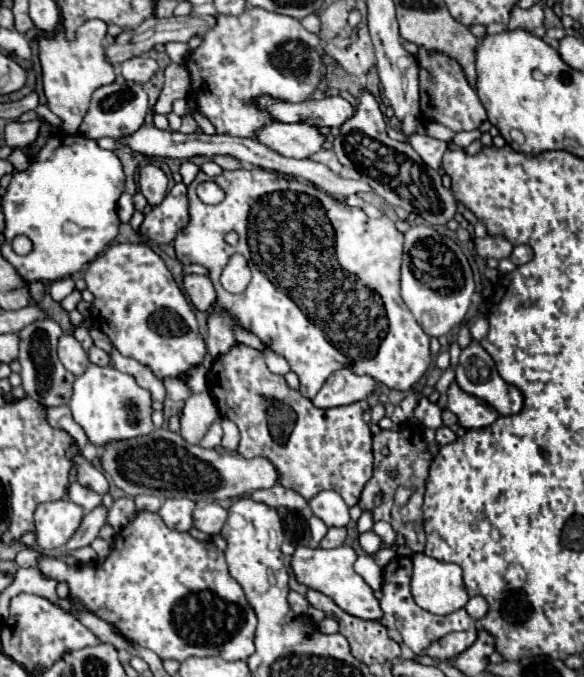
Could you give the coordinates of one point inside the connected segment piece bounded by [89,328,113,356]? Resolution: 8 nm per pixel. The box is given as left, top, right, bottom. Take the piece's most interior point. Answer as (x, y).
(99, 338)

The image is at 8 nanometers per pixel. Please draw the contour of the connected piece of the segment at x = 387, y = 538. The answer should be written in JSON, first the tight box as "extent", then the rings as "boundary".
{"extent":[373,522,395,546],"boundary":[[[375,522],[373,532],[383,540],[385,546],[395,546],[395,532],[387,522]]]}

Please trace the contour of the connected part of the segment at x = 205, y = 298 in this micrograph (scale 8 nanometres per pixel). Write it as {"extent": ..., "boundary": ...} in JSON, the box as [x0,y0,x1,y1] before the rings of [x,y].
{"extent":[185,276,215,312],"boundary":[[[185,276],[185,292],[199,312],[207,312],[215,304],[215,288],[207,276]]]}

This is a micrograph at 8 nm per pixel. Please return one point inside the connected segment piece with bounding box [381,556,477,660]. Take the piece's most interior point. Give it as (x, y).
(423, 632)

